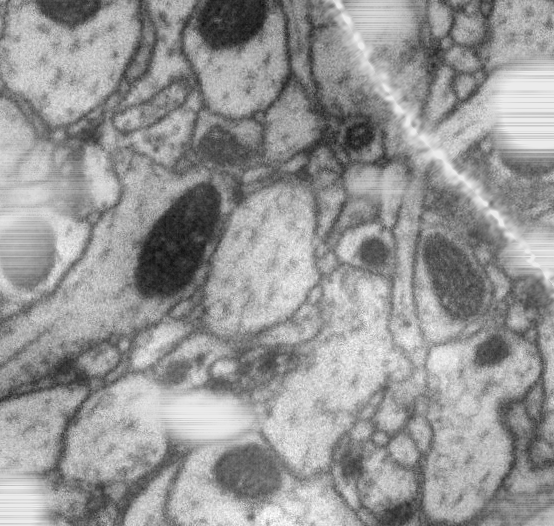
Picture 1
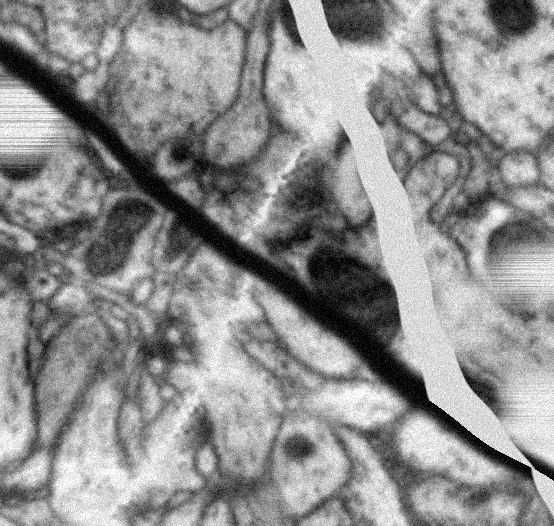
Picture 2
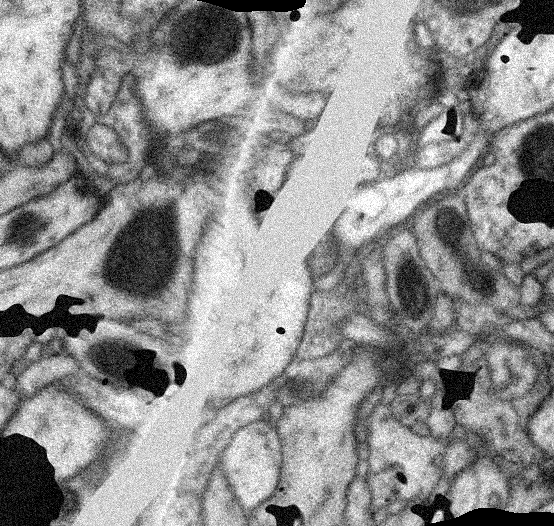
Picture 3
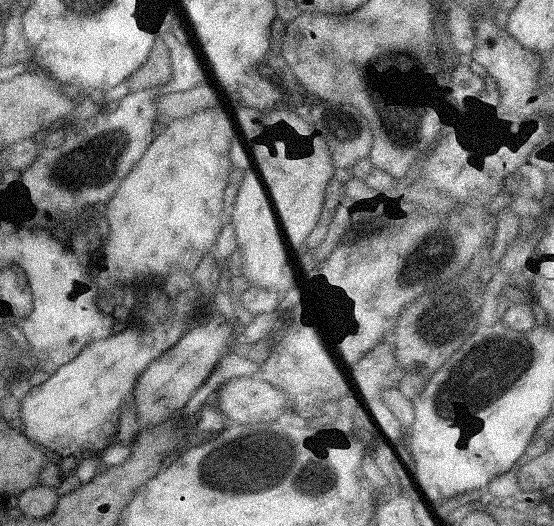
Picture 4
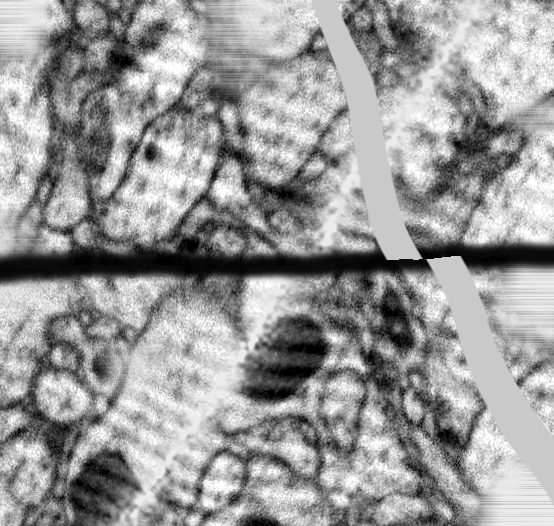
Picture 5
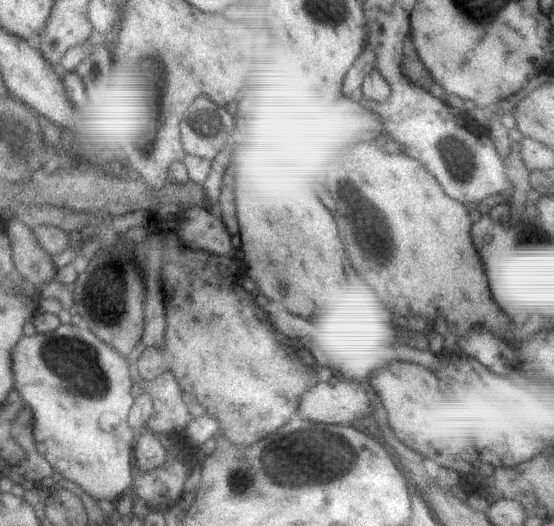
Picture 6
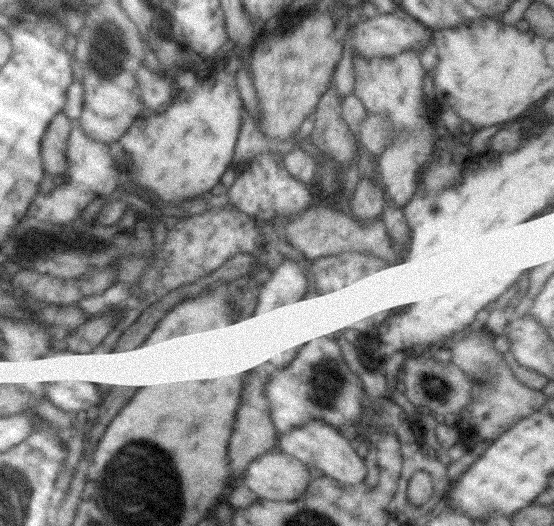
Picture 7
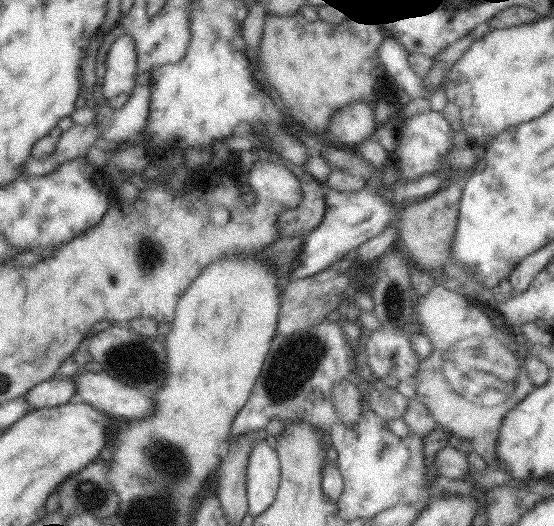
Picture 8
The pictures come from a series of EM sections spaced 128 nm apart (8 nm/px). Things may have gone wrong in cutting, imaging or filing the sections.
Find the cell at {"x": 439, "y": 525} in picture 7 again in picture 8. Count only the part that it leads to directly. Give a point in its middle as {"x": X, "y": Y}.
{"x": 392, "y": 522}

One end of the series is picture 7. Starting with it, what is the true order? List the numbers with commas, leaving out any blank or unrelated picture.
7, 5, 8, 3, 2, 1, 6, 4

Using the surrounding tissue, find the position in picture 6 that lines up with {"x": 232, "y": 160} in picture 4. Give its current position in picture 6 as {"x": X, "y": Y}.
{"x": 331, "y": 178}

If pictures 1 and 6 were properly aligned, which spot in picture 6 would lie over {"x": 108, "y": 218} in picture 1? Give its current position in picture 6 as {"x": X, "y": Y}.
{"x": 454, "y": 209}

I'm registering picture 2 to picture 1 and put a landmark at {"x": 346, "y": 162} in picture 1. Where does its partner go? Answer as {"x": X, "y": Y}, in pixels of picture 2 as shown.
{"x": 192, "y": 177}

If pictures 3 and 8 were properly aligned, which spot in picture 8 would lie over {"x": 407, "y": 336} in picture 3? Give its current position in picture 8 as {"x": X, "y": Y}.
{"x": 377, "y": 317}

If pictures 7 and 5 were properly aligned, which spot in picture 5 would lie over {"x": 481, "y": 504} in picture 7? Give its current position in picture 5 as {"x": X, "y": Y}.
{"x": 458, "y": 499}

